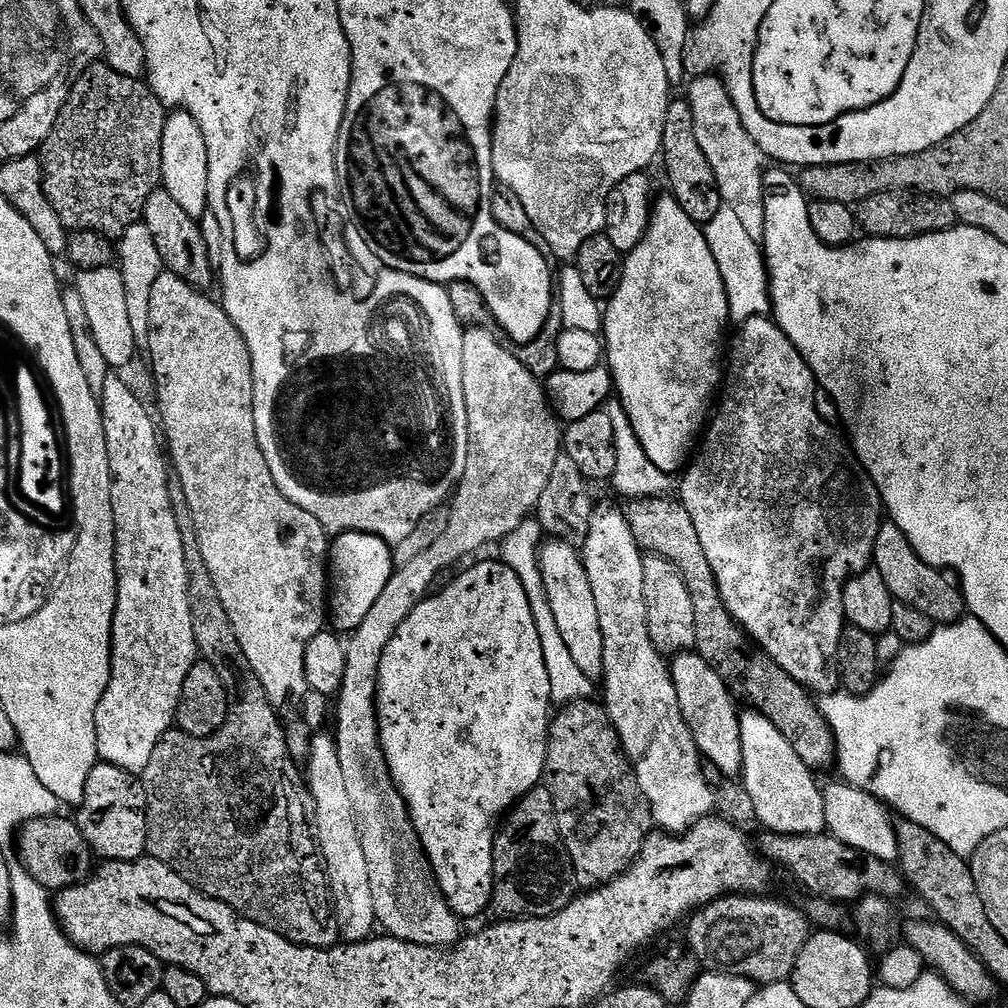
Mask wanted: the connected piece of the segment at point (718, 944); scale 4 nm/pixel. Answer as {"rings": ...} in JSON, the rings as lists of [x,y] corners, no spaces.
{"rings":[[[728,894],[721,899],[713,900],[711,904],[705,904],[703,908],[699,909],[699,911],[697,911],[695,915],[693,915],[691,919],[687,921],[687,924],[688,923],[689,924],[688,924],[688,941],[686,941],[686,944],[687,944],[687,947],[693,952],[693,954],[696,955],[696,961],[700,963],[701,969],[704,969],[710,972],[721,972],[722,974],[734,974],[738,978],[750,978],[752,981],[755,982],[755,984],[757,984],[757,986],[763,986],[765,984],[783,984],[785,983],[785,981],[789,979],[789,977],[791,977],[792,971],[794,970],[794,966],[798,962],[798,954],[802,954],[802,946],[806,946],[806,942],[808,941],[808,938],[810,935],[810,921],[807,915],[805,915],[805,913],[801,911],[801,909],[799,912],[798,909],[791,908],[790,905],[783,904],[783,902],[780,900],[760,900],[760,899],[764,899],[764,898],[757,898],[755,895],[752,895],[752,894]]]}

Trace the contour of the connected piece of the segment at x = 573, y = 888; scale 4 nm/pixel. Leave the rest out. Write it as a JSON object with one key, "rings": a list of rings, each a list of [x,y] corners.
{"rings":[[[531,788],[512,805],[496,833],[491,911],[504,920],[552,916],[577,895],[576,871],[556,825],[554,798],[548,788]]]}

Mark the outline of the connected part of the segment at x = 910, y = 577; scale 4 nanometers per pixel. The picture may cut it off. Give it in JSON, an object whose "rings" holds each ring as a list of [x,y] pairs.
{"rings":[[[881,523],[878,539],[874,542],[872,564],[878,570],[878,574],[882,574],[893,601],[914,606],[914,610],[926,614],[926,618],[930,618],[933,625],[954,624],[963,617],[960,615],[965,615],[966,605],[959,587],[953,581],[951,584],[947,580],[949,577],[941,569],[930,566],[923,560],[910,546],[910,538],[906,538],[906,534],[902,534],[902,530],[898,530],[896,524]]]}

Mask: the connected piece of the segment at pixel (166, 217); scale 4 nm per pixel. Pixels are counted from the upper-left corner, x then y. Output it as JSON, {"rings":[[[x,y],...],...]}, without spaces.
{"rings":[[[163,186],[157,188],[150,198],[146,198],[146,206],[142,222],[150,230],[154,243],[158,246],[158,254],[162,254],[165,269],[173,272],[178,278],[186,281],[191,288],[208,290],[214,284],[214,260],[206,250],[204,235],[199,223],[190,218],[174,198],[170,198]]]}

